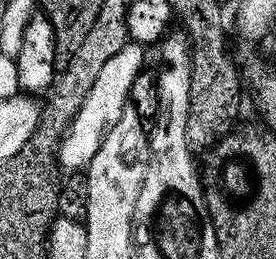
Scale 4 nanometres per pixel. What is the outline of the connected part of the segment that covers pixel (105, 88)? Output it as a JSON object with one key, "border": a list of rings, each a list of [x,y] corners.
{"border":[[[127,44],[120,52],[110,57],[110,60],[102,64],[94,85],[90,88],[80,105],[79,112],[65,131],[57,150],[57,161],[62,167],[70,170],[87,167],[94,153],[101,147],[101,140],[105,131],[121,118],[121,114],[127,107],[129,94],[137,74],[143,70],[145,47],[140,44]]]}

